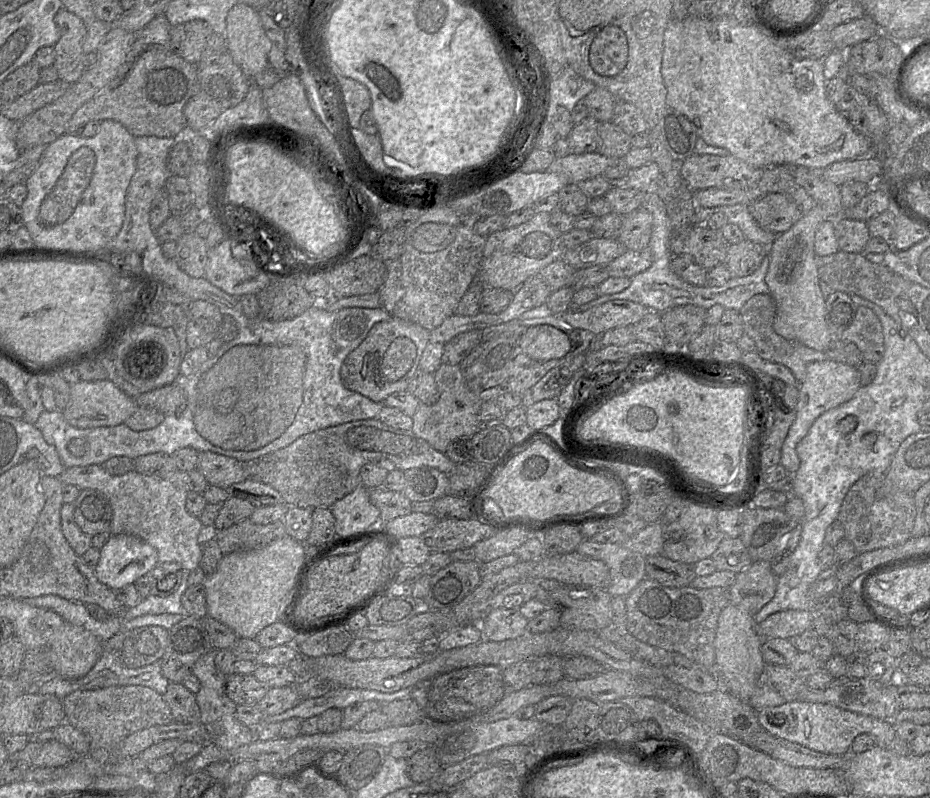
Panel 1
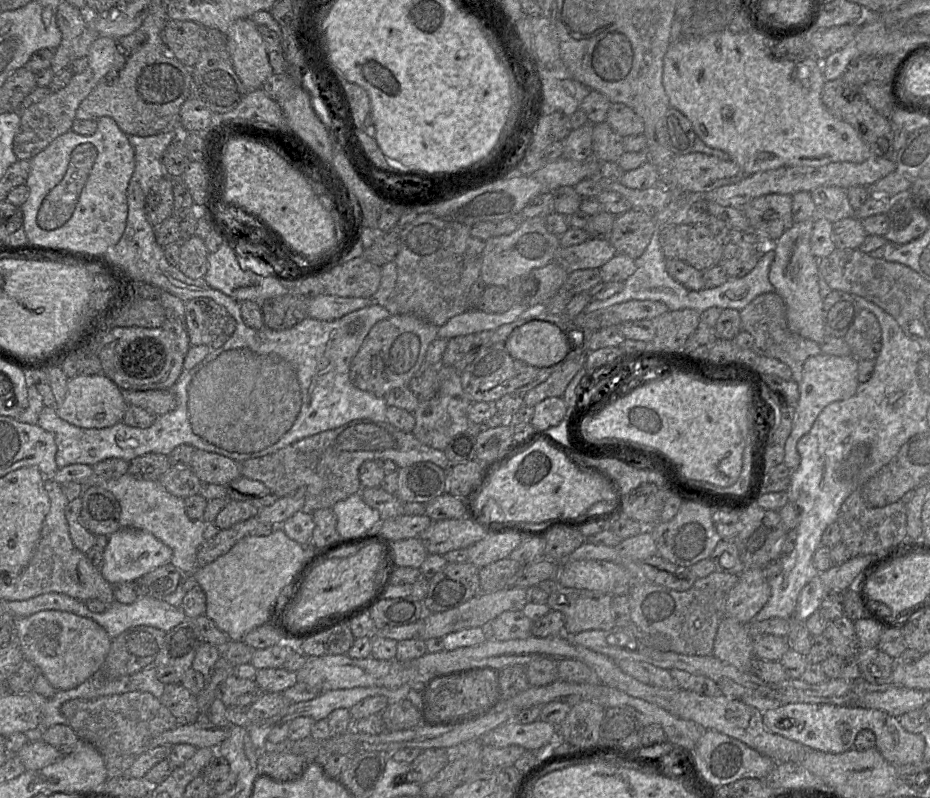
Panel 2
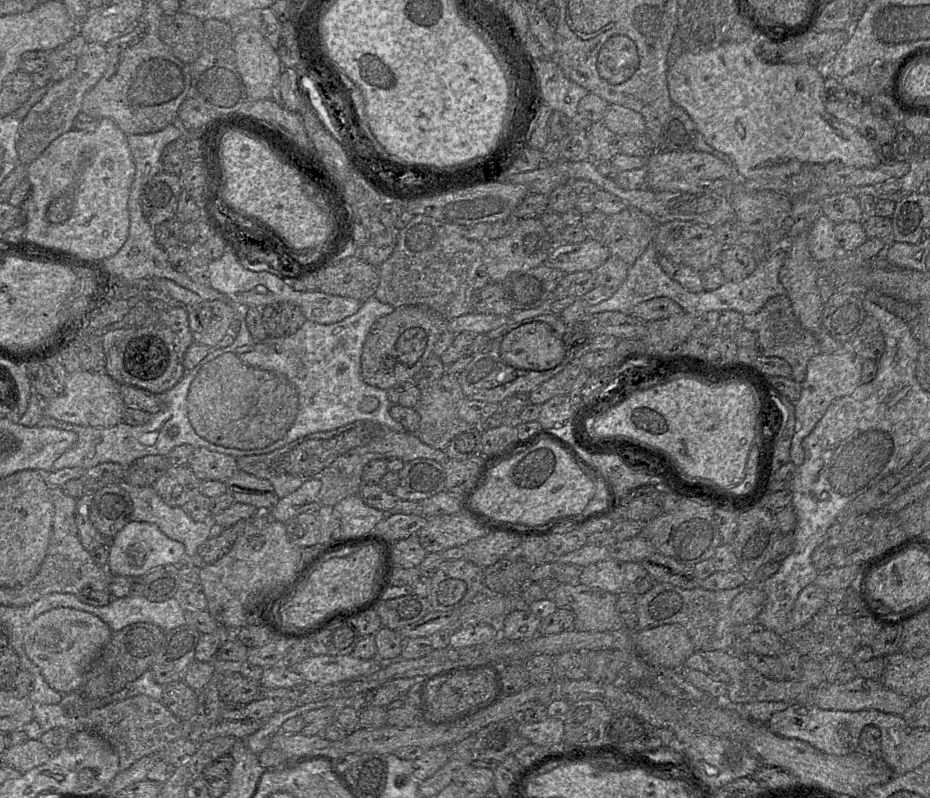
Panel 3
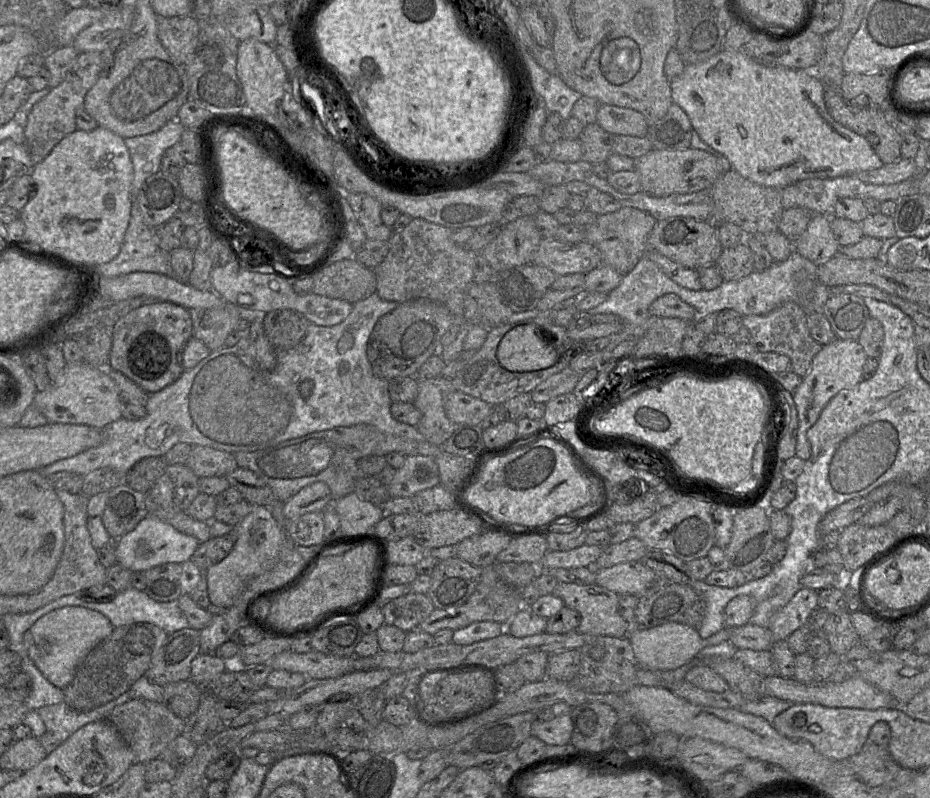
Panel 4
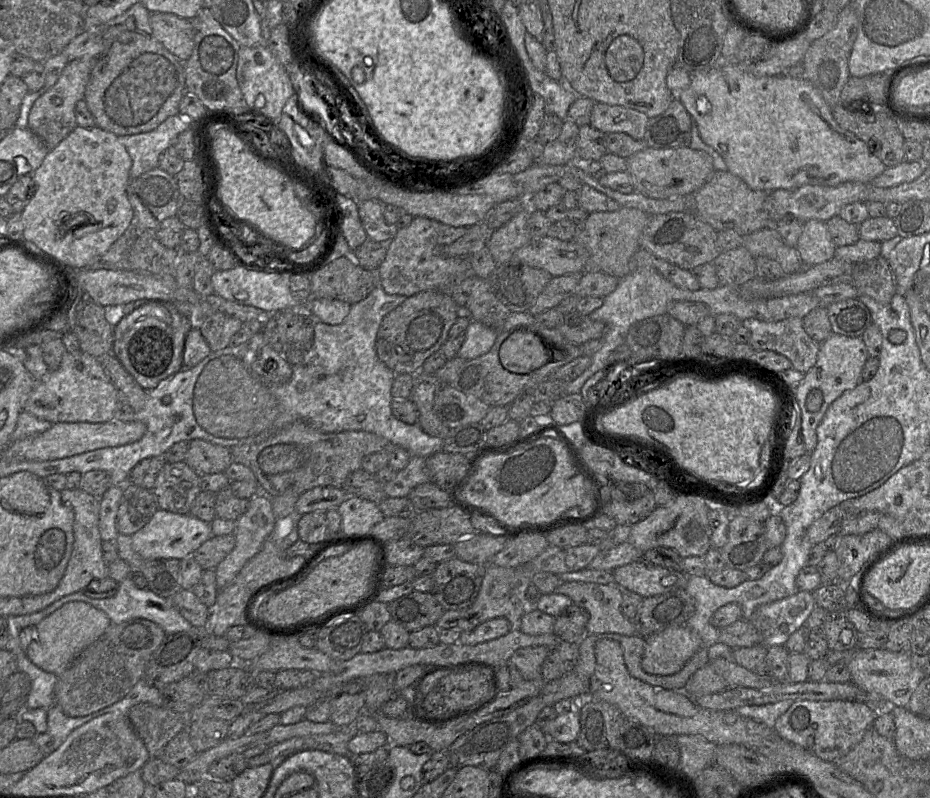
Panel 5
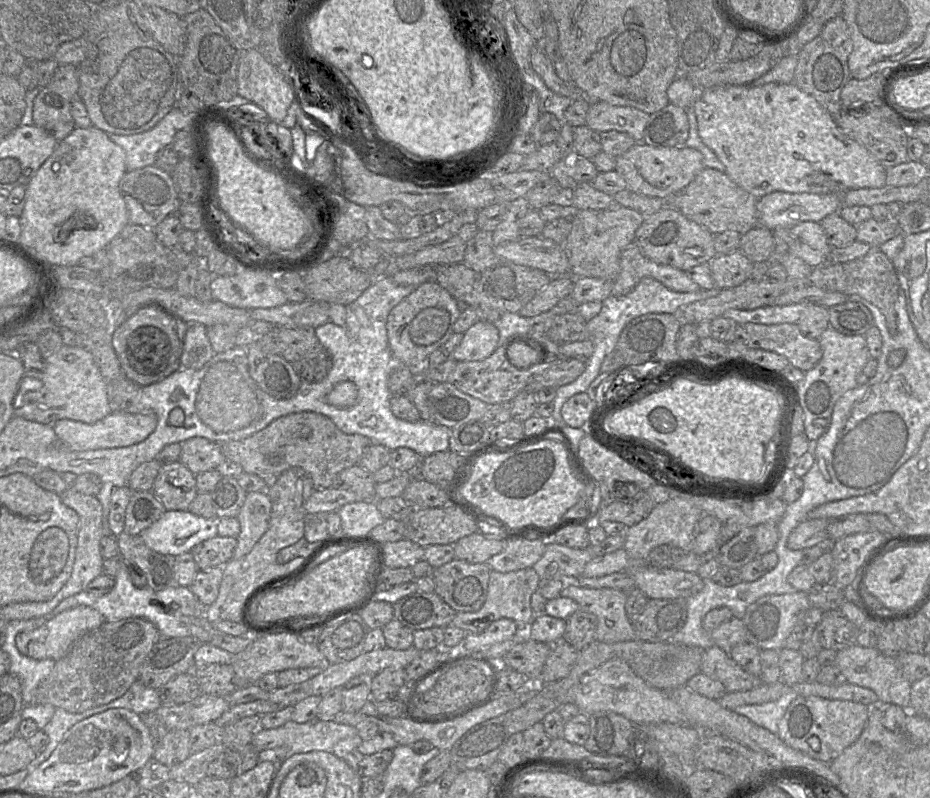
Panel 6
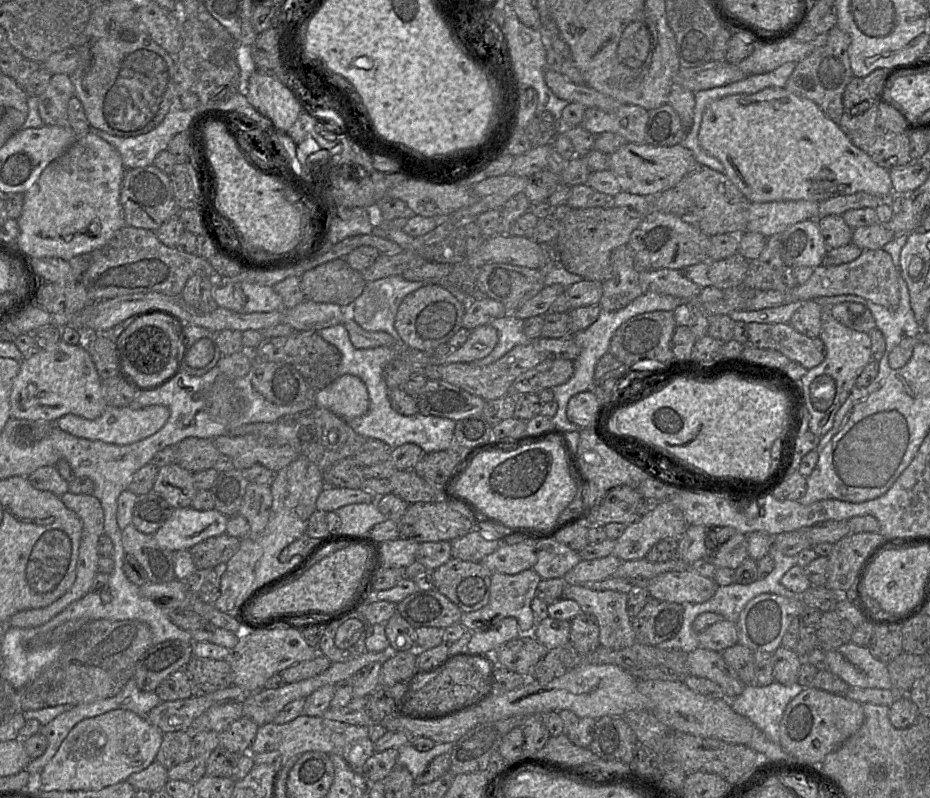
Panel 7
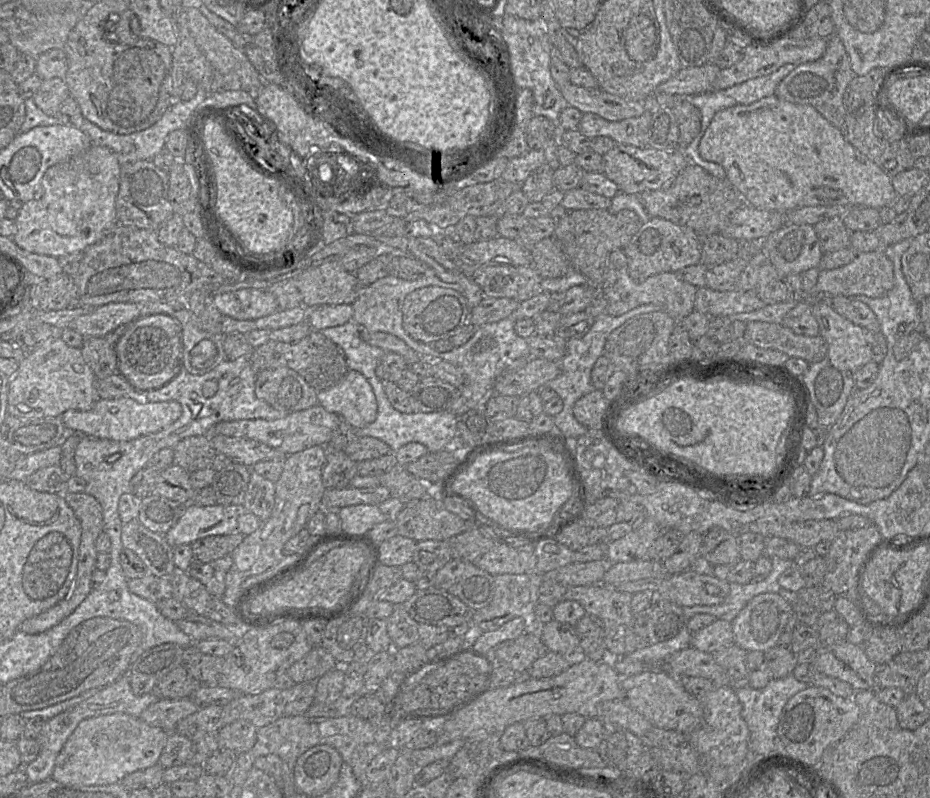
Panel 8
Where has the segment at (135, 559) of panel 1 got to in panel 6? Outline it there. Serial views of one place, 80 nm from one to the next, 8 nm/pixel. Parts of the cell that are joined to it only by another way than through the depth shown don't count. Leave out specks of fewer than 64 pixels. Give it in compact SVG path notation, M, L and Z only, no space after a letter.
M166 510L139 536L151 550L176 557L217 536L217 525L217 517L206 519L189 510Z

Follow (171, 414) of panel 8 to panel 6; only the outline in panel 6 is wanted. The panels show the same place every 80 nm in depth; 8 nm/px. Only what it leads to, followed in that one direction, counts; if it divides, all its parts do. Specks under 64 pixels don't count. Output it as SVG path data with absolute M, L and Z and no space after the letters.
M111 412L93 424L69 419L58 420L53 424L53 429L60 444L70 451L80 452L131 446L146 439L155 430L156 425L157 418L153 413L131 414L127 412Z

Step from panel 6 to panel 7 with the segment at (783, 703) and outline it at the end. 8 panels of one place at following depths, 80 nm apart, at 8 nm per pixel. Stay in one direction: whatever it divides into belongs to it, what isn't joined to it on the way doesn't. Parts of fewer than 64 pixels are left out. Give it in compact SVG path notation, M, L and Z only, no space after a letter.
M773 681L767 686L755 683L746 684L742 693L730 700L731 708L739 715L750 720L765 736L774 743L780 743L780 722L788 703L803 689L798 682L783 685Z

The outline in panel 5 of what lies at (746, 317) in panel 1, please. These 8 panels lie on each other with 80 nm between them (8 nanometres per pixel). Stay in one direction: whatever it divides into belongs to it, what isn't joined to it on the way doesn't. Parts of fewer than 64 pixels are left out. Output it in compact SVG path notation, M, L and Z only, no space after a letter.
M748 318L742 320L742 325L750 331L749 344L755 351L779 353L790 360L793 369L803 374L815 365L820 343L806 333L802 318L775 322Z

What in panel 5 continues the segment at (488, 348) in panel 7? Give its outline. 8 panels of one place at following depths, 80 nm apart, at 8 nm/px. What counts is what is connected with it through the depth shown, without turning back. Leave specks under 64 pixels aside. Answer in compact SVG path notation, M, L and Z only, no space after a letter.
M471 320L465 331L465 340L457 356L465 360L471 360L486 354L492 348L497 332L494 328L481 322Z

